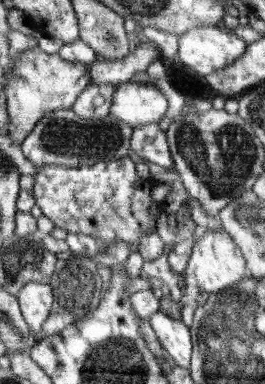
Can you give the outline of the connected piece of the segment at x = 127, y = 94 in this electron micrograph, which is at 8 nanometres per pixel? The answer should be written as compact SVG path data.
M130 81L116 87L109 113L136 128L160 121L166 111L168 98L159 89Z

